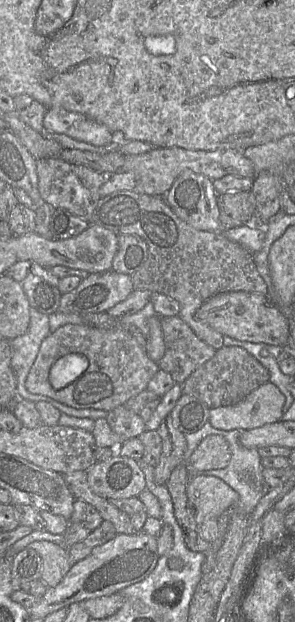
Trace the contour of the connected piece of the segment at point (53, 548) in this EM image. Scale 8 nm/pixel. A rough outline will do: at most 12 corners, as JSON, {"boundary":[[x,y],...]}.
{"boundary":[[28,545],[42,559],[41,580],[55,587],[73,566],[68,548]]}

